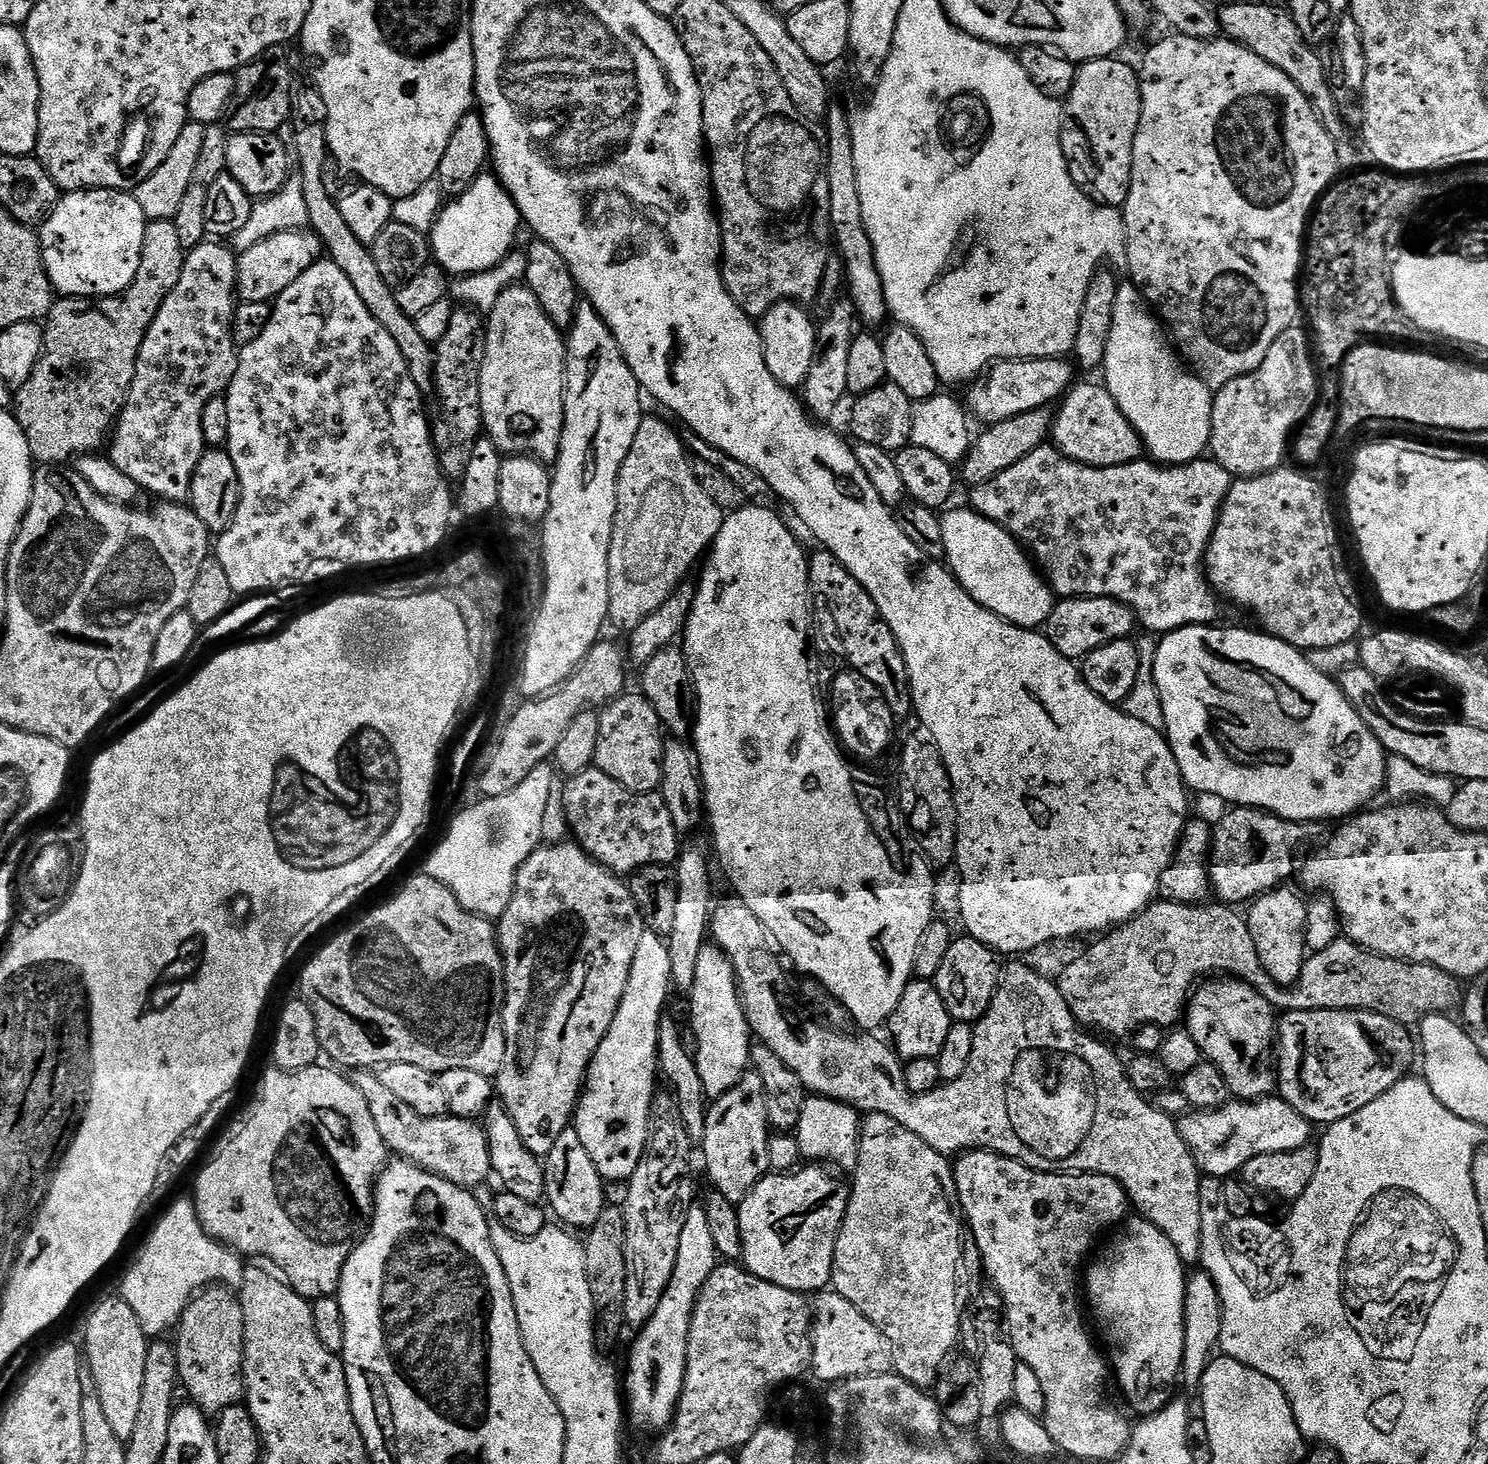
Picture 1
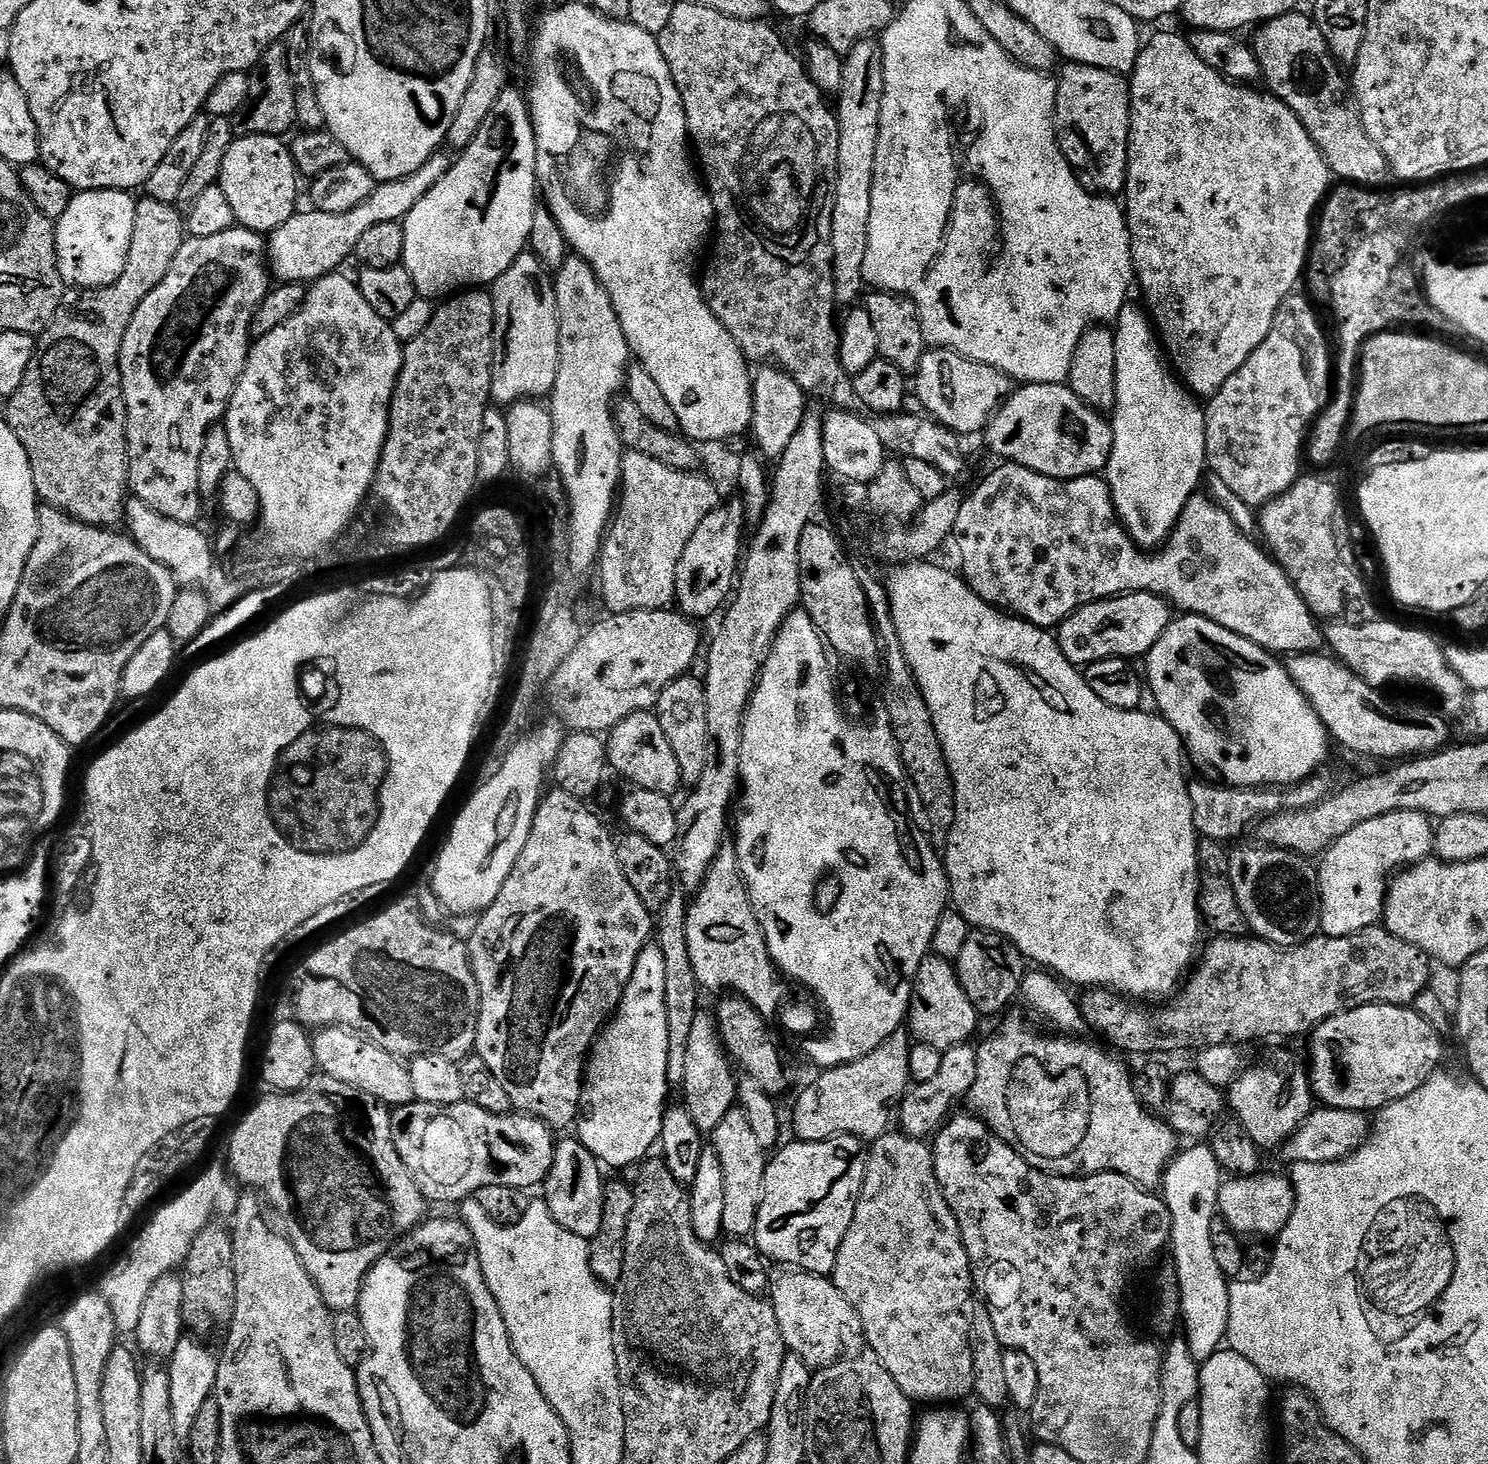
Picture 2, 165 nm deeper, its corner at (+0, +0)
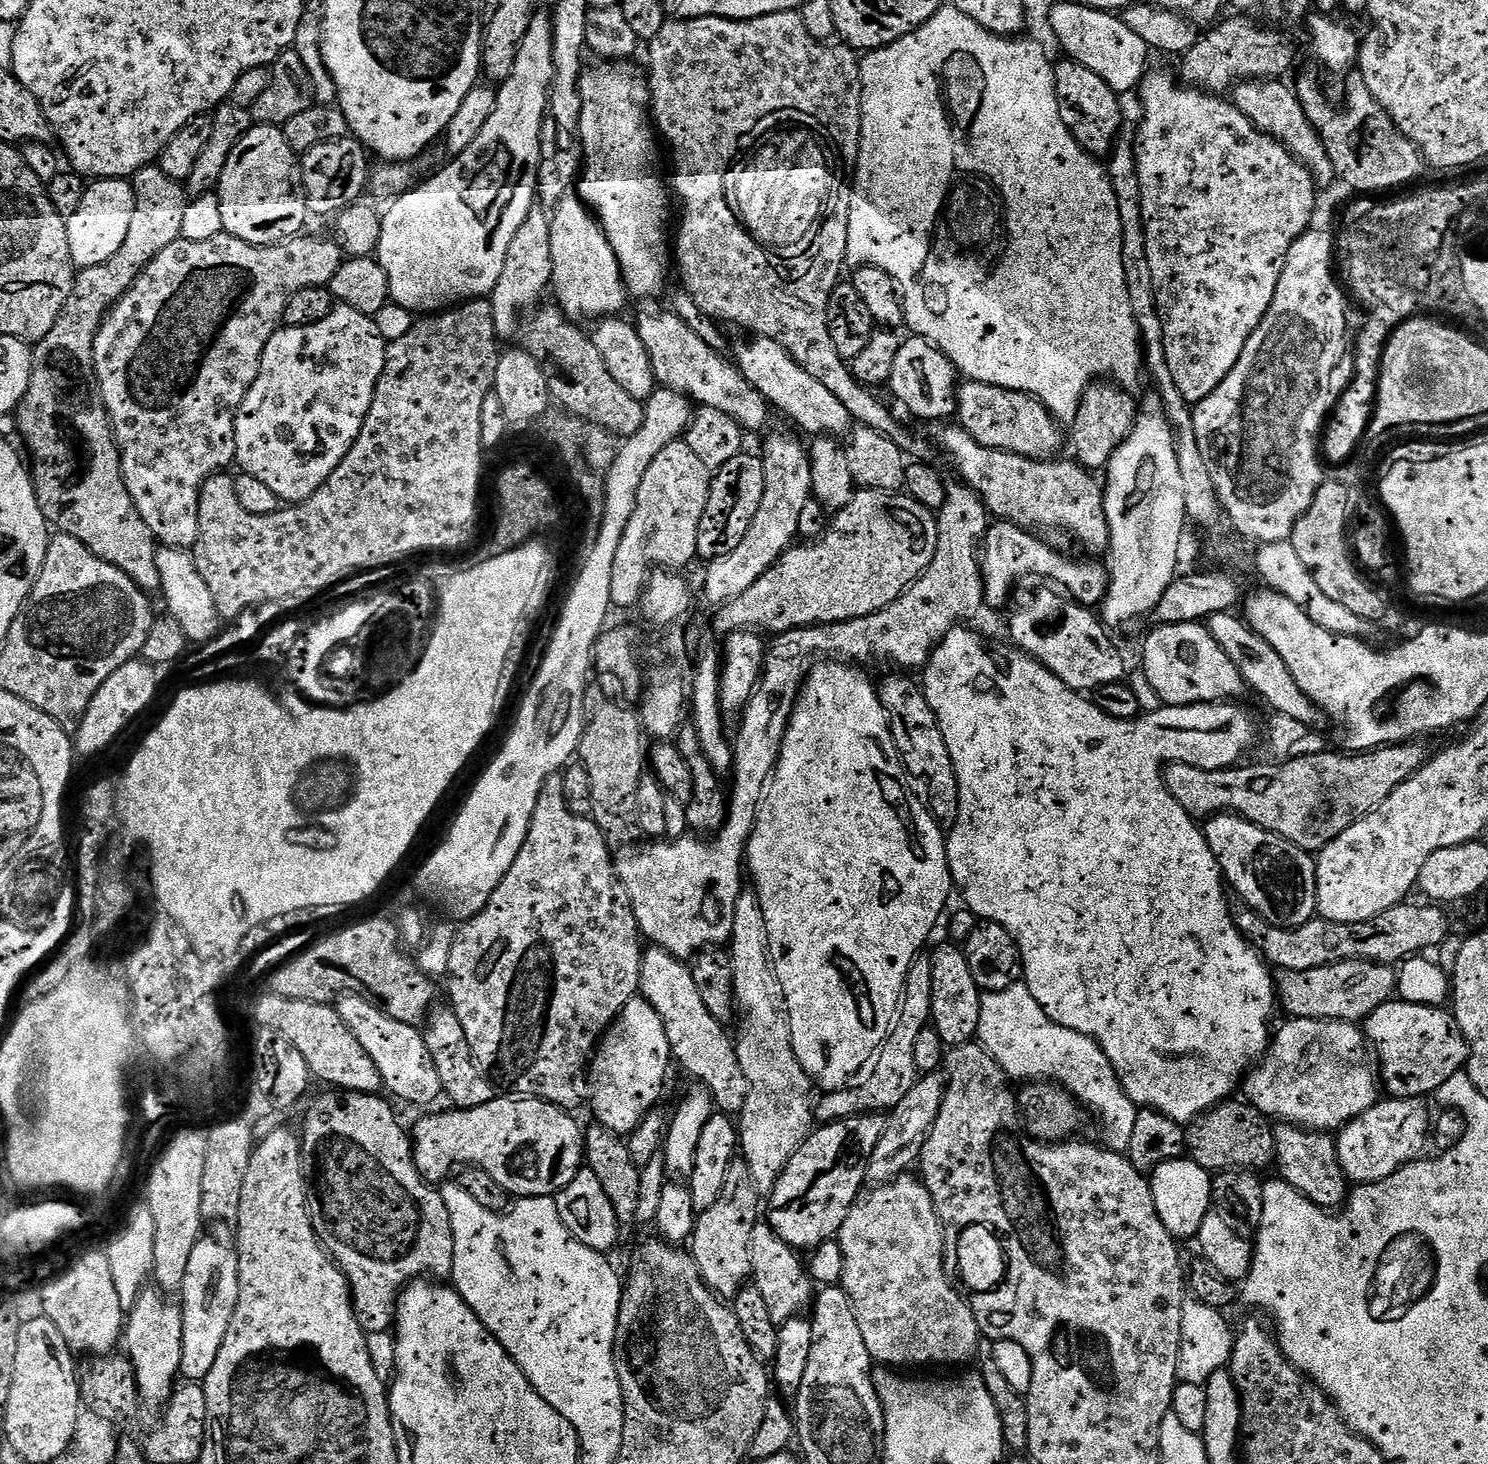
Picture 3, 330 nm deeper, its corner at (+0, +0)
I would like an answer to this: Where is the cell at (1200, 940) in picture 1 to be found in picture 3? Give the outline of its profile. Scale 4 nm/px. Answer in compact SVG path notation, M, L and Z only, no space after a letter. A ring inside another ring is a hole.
M1343 960L1330 966L1322 966L1305 972L1280 972L1278 976L1278 1000L1288 1011L1289 1017L1318 1018L1319 1020L1367 1021L1368 1015L1378 1006L1388 1003L1397 991L1397 969L1387 964L1375 964L1369 960Z

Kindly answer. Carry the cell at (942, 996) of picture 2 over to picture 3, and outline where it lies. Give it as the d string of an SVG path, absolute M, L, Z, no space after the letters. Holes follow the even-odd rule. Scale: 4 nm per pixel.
M945 942L931 953L934 966L934 994L932 995L931 1027L938 1030L942 1042L949 1049L957 1048L959 1044L970 1044L977 1039L978 1014L980 1013L980 998L982 991L975 984L967 962L965 949L959 943Z

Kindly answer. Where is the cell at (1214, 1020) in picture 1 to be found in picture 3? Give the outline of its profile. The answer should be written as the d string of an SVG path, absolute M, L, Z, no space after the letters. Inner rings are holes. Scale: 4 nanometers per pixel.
M1277 1123L1274 1128L1276 1143L1275 1167L1280 1167L1279 1179L1284 1180L1310 1202L1325 1210L1336 1210L1350 1195L1350 1181L1338 1162L1335 1139L1326 1132L1313 1132L1297 1124Z

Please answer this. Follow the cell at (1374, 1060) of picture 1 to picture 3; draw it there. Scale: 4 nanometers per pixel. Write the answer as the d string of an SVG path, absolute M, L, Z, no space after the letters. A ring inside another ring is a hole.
M1393 998L1368 1015L1366 1036L1374 1045L1375 1051L1376 1048L1380 1051L1379 1079L1383 1087L1384 1084L1388 1087L1387 1095L1398 1100L1431 1097L1440 1089L1442 1082L1454 1078L1454 1074L1461 1072L1468 1063L1468 1039L1462 1034L1455 1015L1444 1006L1414 1005L1408 1001Z

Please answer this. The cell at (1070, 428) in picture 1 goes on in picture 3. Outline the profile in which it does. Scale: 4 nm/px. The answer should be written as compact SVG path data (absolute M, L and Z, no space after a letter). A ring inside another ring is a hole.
M977 380L961 383L956 393L956 416L959 427L966 429L974 442L994 450L1022 454L1031 460L1059 457L1060 447L1066 444L1065 429L1048 413L1042 401L993 384L980 384Z

